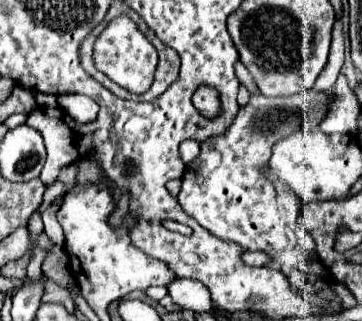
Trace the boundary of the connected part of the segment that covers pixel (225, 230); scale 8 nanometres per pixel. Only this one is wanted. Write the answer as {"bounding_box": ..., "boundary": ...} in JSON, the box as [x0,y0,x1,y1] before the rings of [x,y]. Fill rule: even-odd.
{"bounding_box":[178,90,330,260],"boundary":[[[306,90],[286,98],[252,96],[246,108],[240,108],[234,124],[216,138],[202,142],[200,156],[188,164],[178,202],[188,216],[216,238],[234,242],[244,252],[264,252],[276,260],[290,244],[286,222],[278,210],[274,186],[260,174],[260,166],[270,160],[272,146],[300,128],[318,128],[322,122],[330,92]]]}

